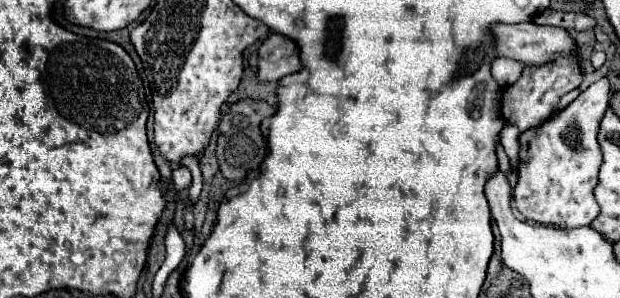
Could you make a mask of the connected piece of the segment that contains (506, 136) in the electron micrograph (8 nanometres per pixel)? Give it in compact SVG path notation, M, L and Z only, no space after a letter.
M505 125L501 131L501 145L503 145L503 149L515 169L519 165L519 155L517 155L519 153L519 141L517 141L519 135L521 135L521 131L513 125Z

